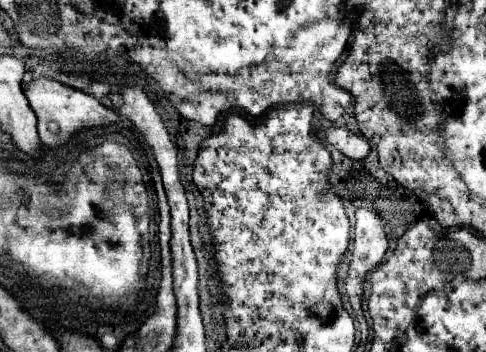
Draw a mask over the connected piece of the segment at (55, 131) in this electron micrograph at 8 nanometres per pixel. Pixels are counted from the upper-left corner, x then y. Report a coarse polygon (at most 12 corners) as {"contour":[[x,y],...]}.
{"contour":[[57,80],[23,82],[39,138],[119,122],[95,96]]}

